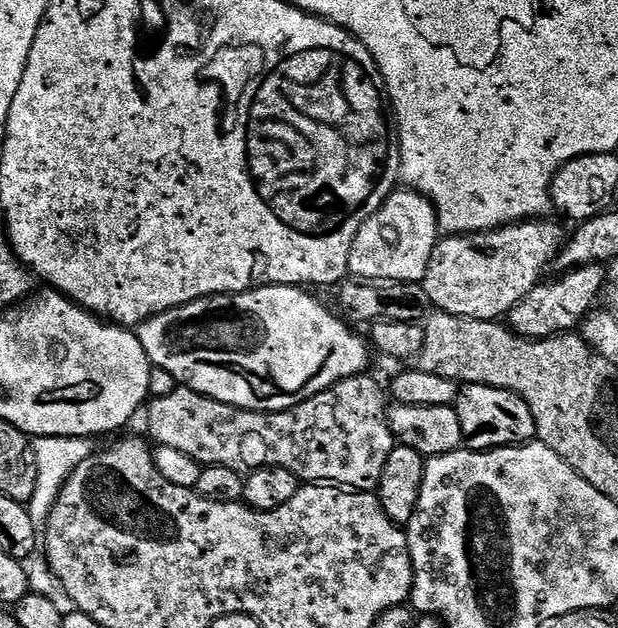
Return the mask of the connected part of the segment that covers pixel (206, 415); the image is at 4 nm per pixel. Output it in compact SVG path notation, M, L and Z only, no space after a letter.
M368 377L344 378L326 392L289 410L279 410L276 414L262 410L239 410L206 394L177 388L169 395L152 398L147 403L148 430L156 446L184 452L201 467L225 466L231 470L251 472L277 466L292 472L304 484L335 484L353 492L372 492L380 485L382 468L386 466L386 456L390 456L394 439L392 429L388 427L388 410L384 406L385 391L380 391L379 384Z

